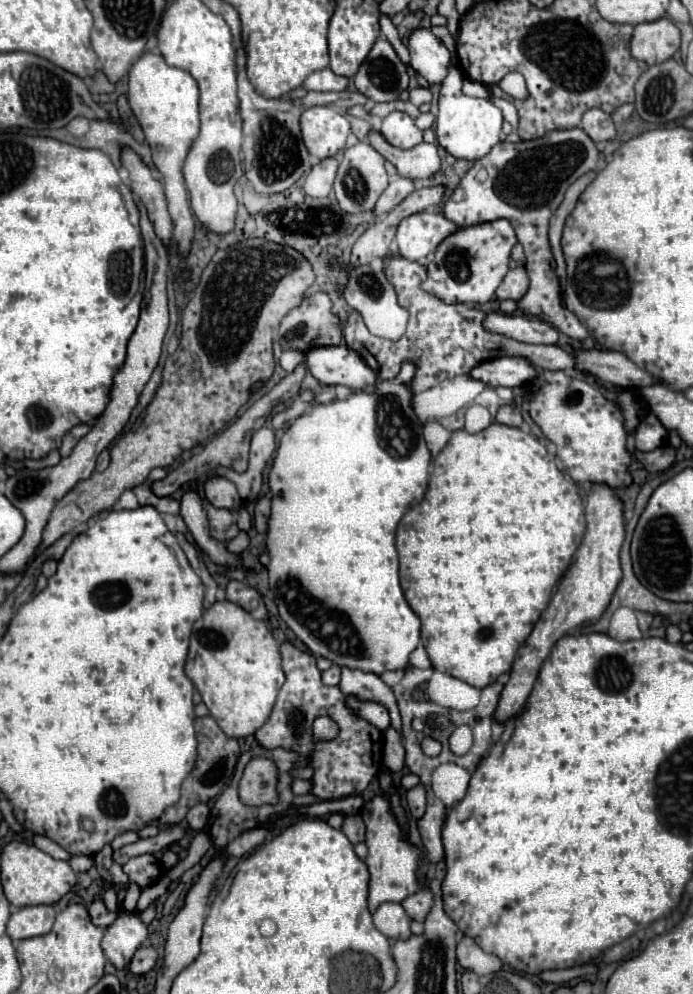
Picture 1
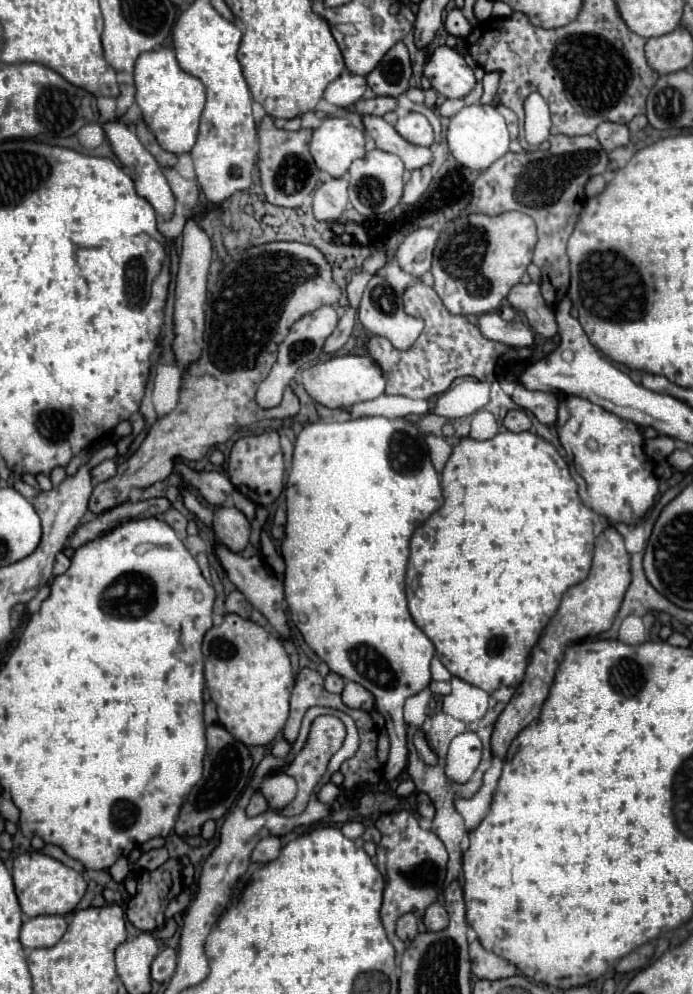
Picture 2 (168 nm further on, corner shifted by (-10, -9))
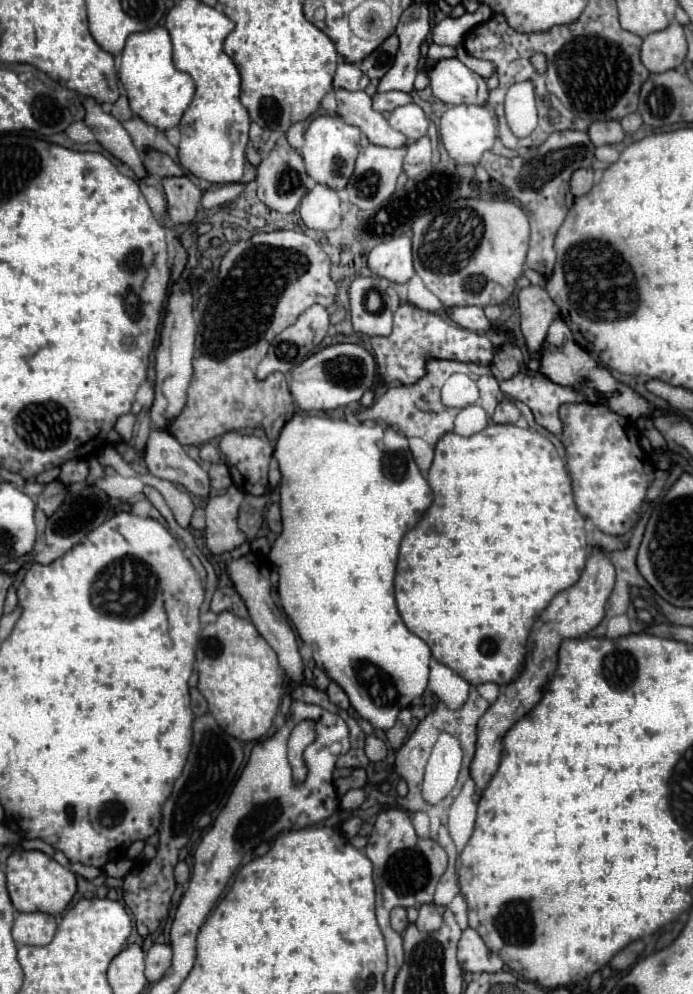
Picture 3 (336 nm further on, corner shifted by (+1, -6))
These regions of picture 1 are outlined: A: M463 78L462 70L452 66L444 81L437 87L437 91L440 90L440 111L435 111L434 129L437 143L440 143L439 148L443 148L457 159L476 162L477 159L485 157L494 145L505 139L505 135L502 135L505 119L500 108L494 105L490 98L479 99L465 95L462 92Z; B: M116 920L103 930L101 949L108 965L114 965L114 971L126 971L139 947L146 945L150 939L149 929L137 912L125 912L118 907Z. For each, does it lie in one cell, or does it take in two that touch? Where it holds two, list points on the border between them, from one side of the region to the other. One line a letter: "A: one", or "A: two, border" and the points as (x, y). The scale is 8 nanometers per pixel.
A: one
B: one

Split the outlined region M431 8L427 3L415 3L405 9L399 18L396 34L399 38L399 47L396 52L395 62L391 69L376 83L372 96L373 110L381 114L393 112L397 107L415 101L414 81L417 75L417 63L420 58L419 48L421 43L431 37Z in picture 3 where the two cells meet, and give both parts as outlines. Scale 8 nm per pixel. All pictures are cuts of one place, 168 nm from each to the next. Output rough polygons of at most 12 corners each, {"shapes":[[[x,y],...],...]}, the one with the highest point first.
{"shapes":[[[415,3],[399,18],[399,47],[374,91],[415,95],[421,43],[431,8]],[[401,91],[371,93],[373,110],[381,114],[415,101]]]}

